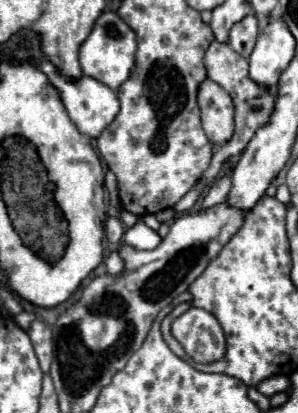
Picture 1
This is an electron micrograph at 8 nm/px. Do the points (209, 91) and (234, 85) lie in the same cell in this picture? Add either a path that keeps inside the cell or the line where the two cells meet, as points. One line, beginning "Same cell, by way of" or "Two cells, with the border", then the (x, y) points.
Two cells, with the border (207, 77), (228, 92), (232, 97), (235, 112), (235, 128), (232, 137), (224, 143), (213, 145)

